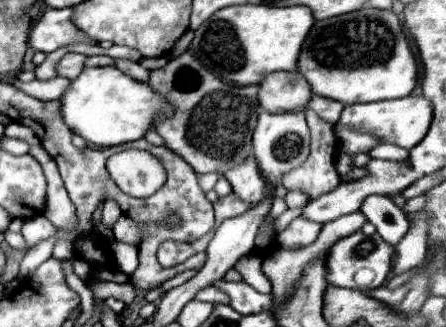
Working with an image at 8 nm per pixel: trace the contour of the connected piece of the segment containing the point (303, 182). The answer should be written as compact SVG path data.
M307 110L307 124L311 130L311 154L309 158L295 170L284 174L281 178L282 185L287 190L305 190L309 198L317 198L325 192L331 192L335 186L339 186L339 174L335 170L335 154L337 154L337 138L333 132L333 124L323 122L315 112Z

